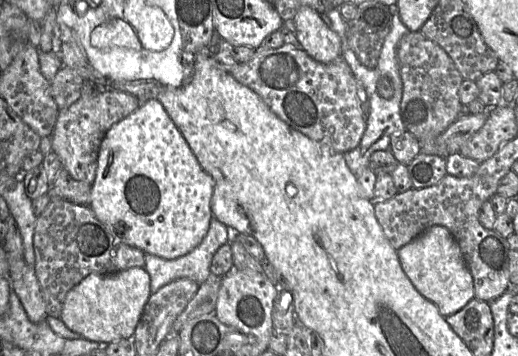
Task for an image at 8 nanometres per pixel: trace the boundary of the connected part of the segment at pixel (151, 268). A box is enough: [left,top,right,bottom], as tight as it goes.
[144,217,232,293]

